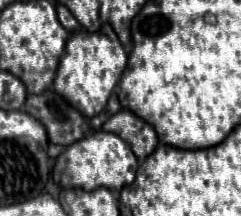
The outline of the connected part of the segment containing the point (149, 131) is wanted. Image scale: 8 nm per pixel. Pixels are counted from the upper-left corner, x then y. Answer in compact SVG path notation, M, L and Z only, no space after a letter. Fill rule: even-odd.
M120 110L118 114L110 116L102 128L106 132L114 132L120 138L124 138L132 146L132 152L140 162L148 158L148 154L152 154L158 142L154 128L144 120L140 120L138 116L134 116L130 110Z

